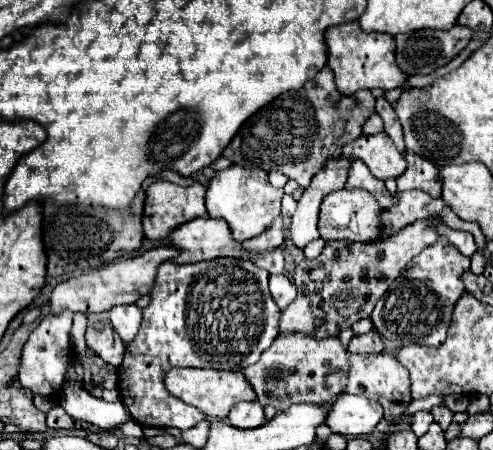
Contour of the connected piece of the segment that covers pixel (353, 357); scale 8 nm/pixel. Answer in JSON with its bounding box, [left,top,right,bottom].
[345,352,411,420]

